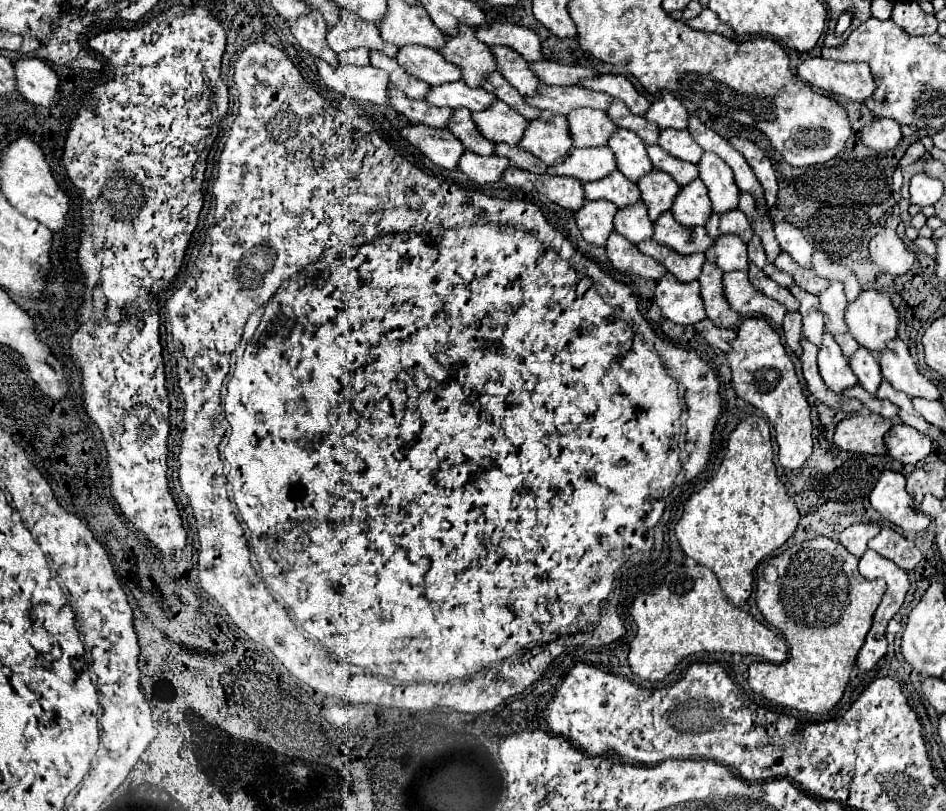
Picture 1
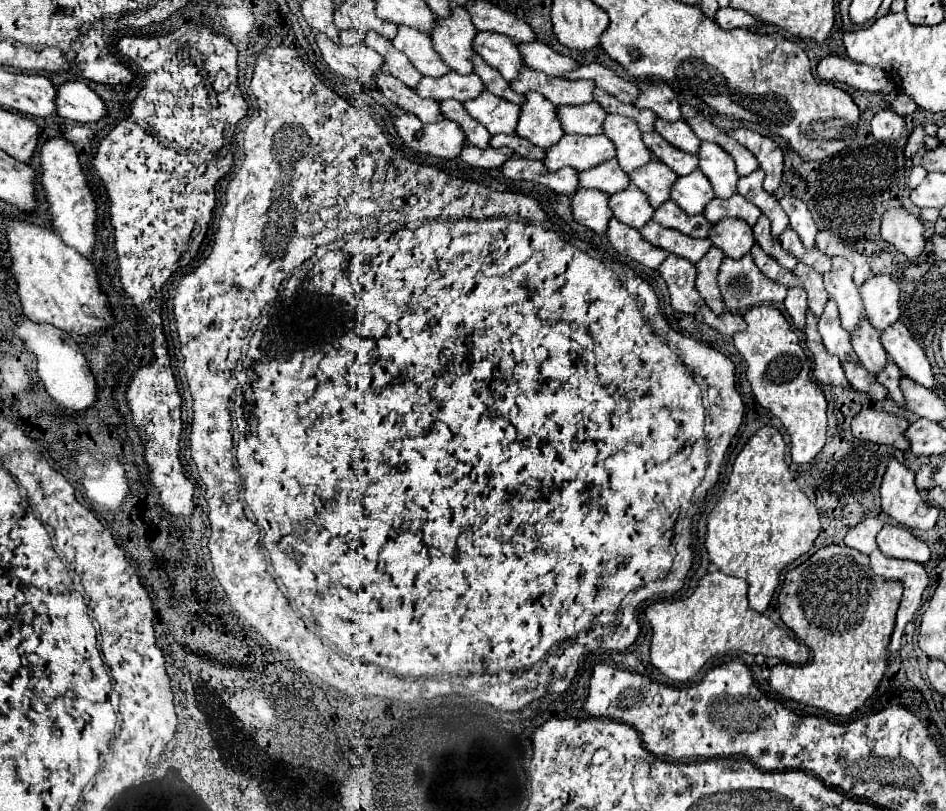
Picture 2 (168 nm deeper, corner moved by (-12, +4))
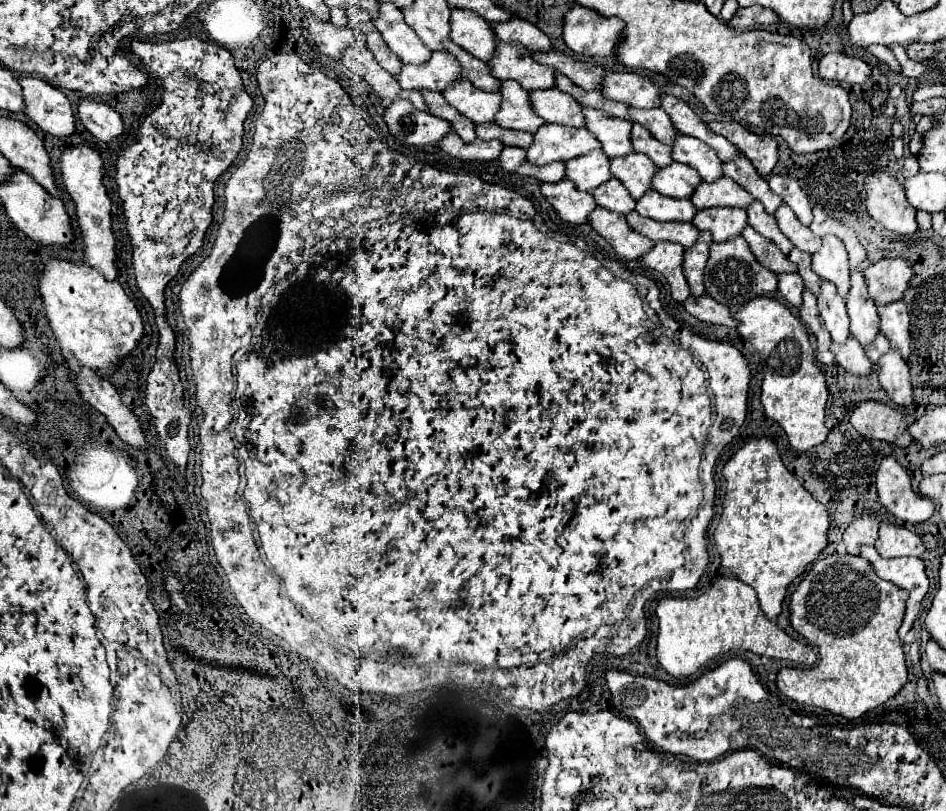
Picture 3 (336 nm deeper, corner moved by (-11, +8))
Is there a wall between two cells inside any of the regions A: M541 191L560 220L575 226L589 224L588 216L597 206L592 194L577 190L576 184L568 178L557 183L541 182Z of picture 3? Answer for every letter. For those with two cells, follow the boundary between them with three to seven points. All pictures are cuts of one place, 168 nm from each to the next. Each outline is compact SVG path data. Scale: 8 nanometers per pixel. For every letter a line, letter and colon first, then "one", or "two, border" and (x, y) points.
A: one

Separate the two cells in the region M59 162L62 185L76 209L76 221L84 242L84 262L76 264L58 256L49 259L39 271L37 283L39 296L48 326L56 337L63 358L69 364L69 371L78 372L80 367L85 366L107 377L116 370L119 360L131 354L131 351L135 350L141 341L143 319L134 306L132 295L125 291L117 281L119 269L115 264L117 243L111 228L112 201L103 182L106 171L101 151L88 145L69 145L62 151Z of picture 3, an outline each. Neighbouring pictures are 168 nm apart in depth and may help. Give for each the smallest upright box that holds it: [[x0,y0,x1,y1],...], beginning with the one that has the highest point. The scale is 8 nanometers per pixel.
[[59,145,119,280],[37,257,143,377]]

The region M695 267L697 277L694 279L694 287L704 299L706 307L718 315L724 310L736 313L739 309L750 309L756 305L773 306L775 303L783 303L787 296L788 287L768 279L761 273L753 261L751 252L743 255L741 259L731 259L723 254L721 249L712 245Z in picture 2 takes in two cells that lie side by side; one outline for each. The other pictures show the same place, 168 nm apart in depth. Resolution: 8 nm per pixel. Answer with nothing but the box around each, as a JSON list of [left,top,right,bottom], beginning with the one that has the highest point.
[[694,245,726,315],[717,252,788,313]]

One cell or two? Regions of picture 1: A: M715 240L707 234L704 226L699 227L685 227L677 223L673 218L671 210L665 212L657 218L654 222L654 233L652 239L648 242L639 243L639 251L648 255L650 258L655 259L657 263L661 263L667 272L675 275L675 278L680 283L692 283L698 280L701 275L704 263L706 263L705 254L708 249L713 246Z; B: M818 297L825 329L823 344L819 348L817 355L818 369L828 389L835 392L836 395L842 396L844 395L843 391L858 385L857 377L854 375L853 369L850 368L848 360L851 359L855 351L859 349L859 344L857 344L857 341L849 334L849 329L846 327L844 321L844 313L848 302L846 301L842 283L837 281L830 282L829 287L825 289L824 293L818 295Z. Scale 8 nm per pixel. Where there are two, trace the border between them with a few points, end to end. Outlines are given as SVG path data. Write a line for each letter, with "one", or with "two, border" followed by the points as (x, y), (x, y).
A: two, border (652, 237), (677, 253), (703, 254)
B: two, border (825, 330), (840, 346), (842, 354), (847, 360)

